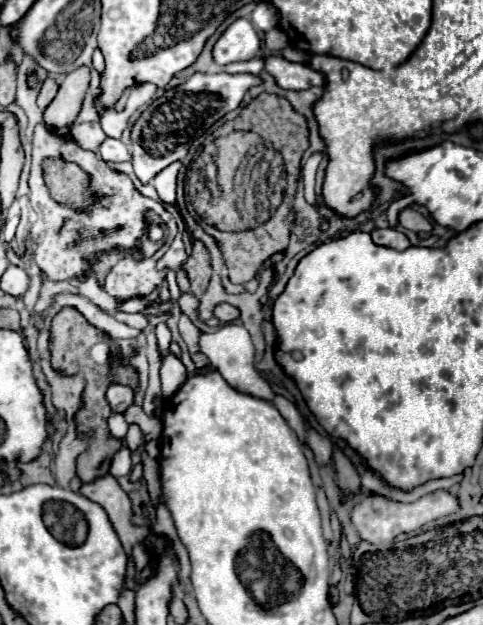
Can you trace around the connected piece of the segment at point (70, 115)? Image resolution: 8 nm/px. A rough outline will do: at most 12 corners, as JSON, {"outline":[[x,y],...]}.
{"outline":[[90,69],[66,75],[44,111],[48,127],[72,127],[90,83]]}

